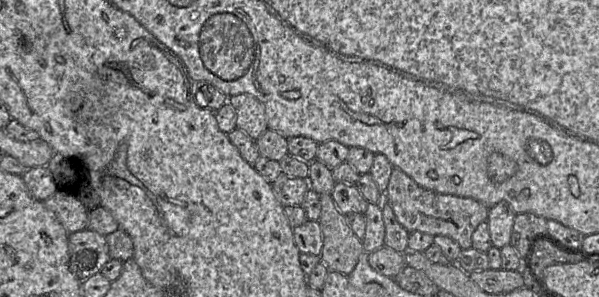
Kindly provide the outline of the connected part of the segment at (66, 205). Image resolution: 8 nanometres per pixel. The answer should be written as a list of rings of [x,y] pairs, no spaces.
[[[57,190],[42,202],[55,215],[68,233],[87,228],[89,210],[77,198],[73,190]]]

